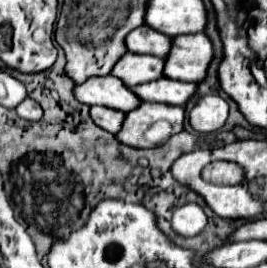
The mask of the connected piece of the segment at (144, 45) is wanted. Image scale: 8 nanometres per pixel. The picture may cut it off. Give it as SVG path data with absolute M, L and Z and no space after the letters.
M140 26L134 28L126 36L126 50L134 54L150 54L150 56L166 56L166 48L170 48L170 36L162 36L162 32L154 32L152 28Z

